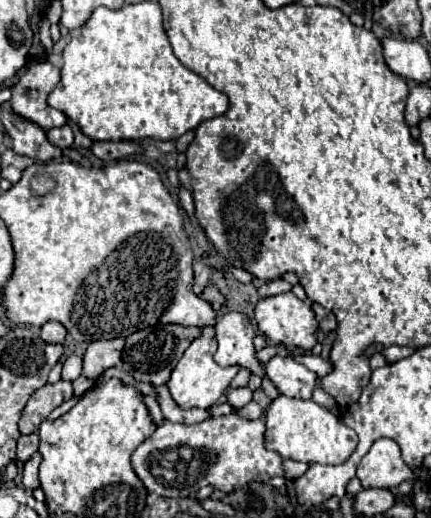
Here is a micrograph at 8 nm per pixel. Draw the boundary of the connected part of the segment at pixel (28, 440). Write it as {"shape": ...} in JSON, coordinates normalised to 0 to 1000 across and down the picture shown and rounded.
{"shape":[[[72,836],[72,840],[49,840],[44,855],[39,855],[39,886],[44,890],[63,890],[90,863],[90,840]]]}

